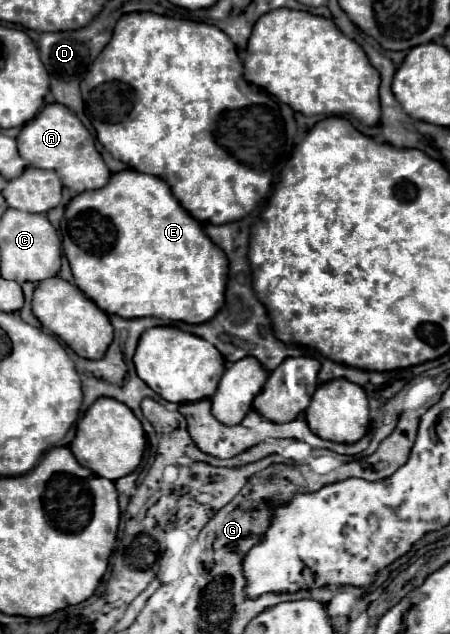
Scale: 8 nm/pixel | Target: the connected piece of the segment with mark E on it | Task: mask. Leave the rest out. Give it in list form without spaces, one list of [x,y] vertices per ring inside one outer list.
[[[121,170],[111,176],[111,180],[105,188],[83,192],[83,194],[75,196],[65,208],[65,216],[61,220],[61,234],[63,234],[63,252],[71,264],[75,284],[79,286],[79,290],[83,290],[83,294],[87,298],[91,298],[107,314],[117,314],[121,318],[153,316],[153,318],[171,320],[171,322],[203,324],[203,322],[209,322],[221,310],[221,306],[225,302],[225,286],[227,286],[227,270],[229,270],[229,262],[227,262],[225,254],[211,242],[211,238],[205,234],[203,226],[195,218],[191,218],[191,214],[187,214],[187,210],[183,210],[179,202],[175,202],[171,188],[157,176],[141,174],[137,170]]]

